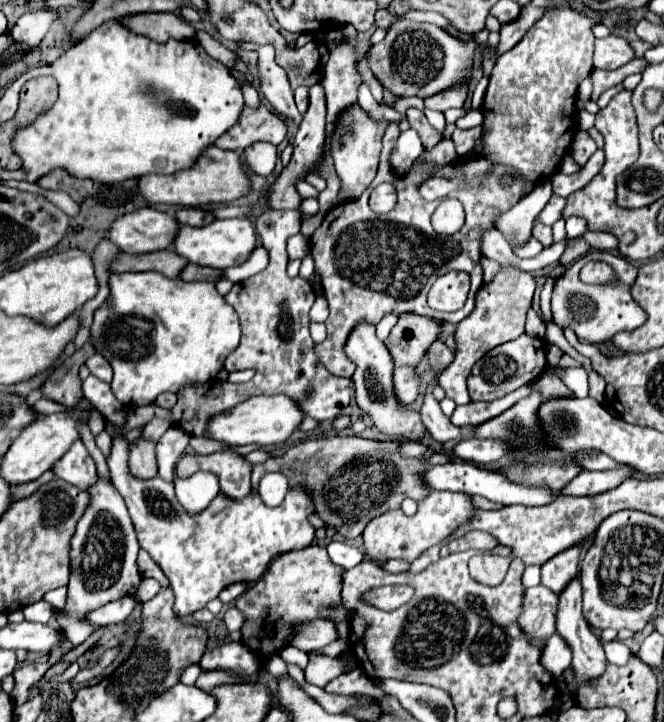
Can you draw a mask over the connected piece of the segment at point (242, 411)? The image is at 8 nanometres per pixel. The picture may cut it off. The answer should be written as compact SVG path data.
M257 395L209 419L207 431L203 437L221 441L227 445L249 445L249 443L277 445L277 443L283 443L299 427L303 417L305 417L303 411L287 395L271 395L271 397Z

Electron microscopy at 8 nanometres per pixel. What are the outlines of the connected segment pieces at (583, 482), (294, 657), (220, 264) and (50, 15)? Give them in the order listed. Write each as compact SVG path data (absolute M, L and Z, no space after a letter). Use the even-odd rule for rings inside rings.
M617 465L615 469L609 471L581 471L573 481L569 481L561 495L575 495L575 497L593 497L599 493L605 493L613 487L619 487L621 481L631 477L635 471L633 467L623 467Z
M285 645L281 651L279 651L279 655L281 655L281 659L283 661L289 661L289 663L295 663L295 665L299 665L299 667L307 667L307 653L303 653L303 651L299 651L297 647L293 647L293 645Z
M223 219L203 227L183 225L173 241L173 251L185 257L189 263L197 263L201 267L225 269L243 263L249 257L249 253L255 249L255 245L257 245L257 233L247 219Z
M35 11L35 13L25 13L23 17L17 19L17 23L11 29L11 37L17 43L25 43L31 49L35 49L41 39L45 37L47 29L51 23L57 19L55 11Z

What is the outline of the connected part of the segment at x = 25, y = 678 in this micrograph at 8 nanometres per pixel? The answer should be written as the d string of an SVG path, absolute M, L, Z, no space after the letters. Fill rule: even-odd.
M29 663L29 665L23 665L19 669L15 669L13 677L15 677L15 687L11 691L11 699L15 701L15 705L23 705L27 701L27 695L29 695L29 689L31 685L35 685L49 669L51 665L46 663Z

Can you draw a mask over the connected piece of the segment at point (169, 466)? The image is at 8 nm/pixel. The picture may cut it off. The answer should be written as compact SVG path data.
M171 427L157 443L157 463L159 463L159 477L173 483L175 479L175 465L179 457L185 453L189 445L189 435L181 431L181 427Z

